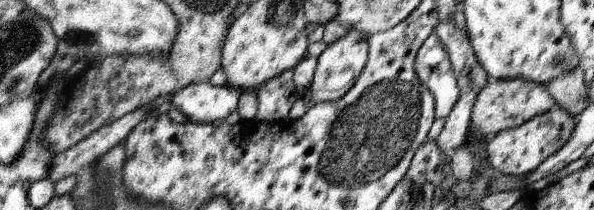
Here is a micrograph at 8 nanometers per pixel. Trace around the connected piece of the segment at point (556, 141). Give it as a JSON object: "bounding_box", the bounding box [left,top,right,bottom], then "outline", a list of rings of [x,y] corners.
{"bounding_box":[488,107,577,176],"outline":[[[560,107],[555,111],[543,112],[519,127],[497,133],[488,140],[488,159],[492,172],[527,176],[572,139],[576,122],[577,117]]]}

